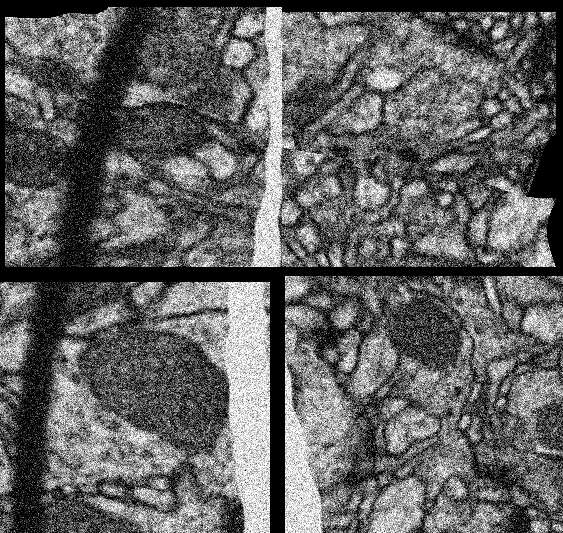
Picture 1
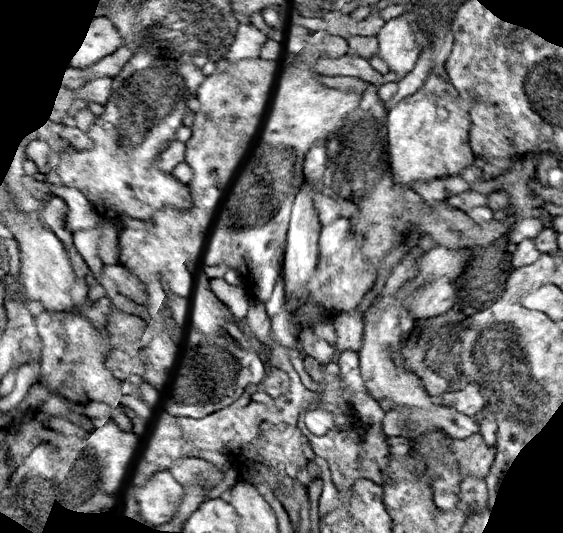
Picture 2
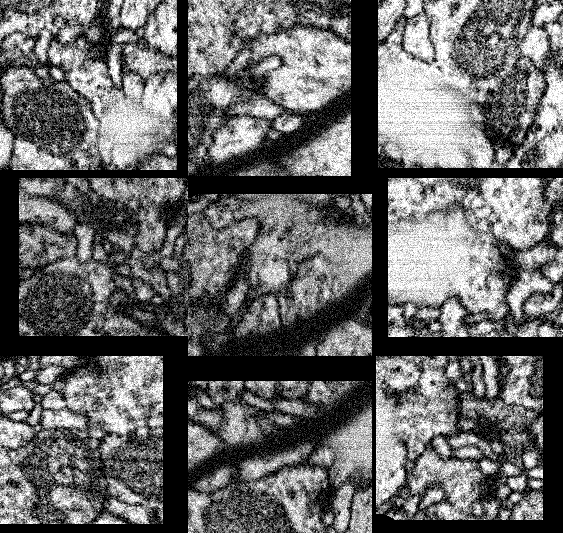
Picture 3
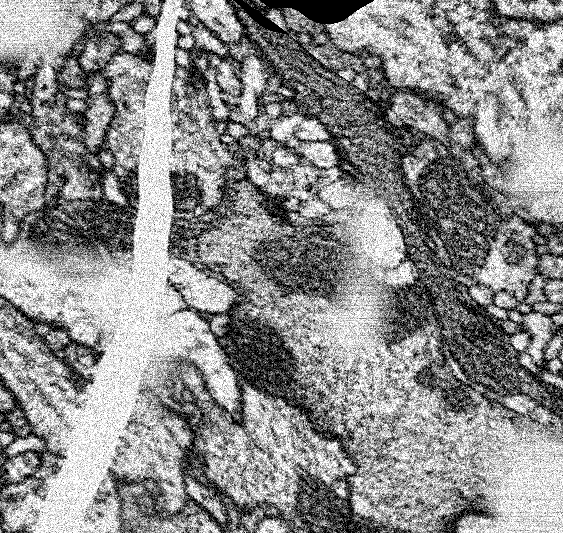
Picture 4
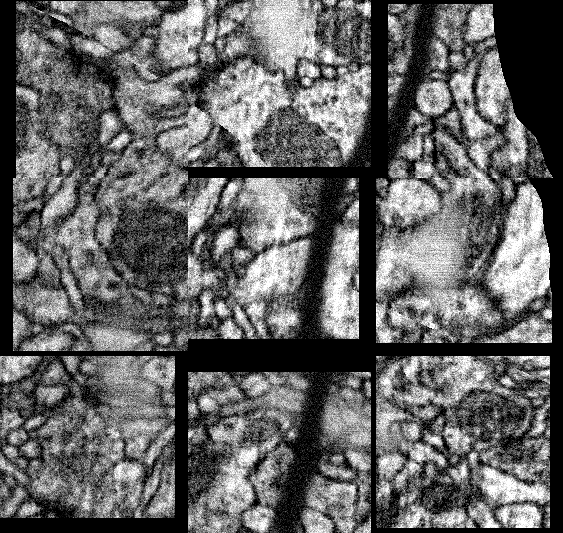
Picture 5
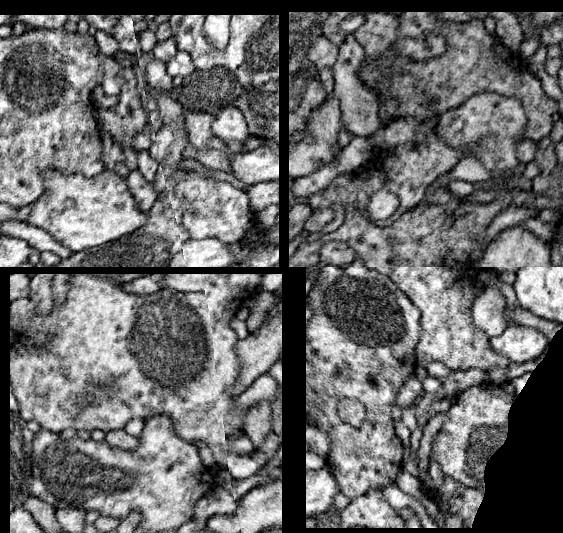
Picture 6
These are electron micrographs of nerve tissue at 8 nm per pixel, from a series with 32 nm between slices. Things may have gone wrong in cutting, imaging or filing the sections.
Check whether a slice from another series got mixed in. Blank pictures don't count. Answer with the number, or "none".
4

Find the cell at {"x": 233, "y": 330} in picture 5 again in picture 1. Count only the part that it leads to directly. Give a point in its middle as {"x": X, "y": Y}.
{"x": 308, "y": 233}

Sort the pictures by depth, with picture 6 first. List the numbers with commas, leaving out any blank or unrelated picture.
6, 2, 3, 1, 5

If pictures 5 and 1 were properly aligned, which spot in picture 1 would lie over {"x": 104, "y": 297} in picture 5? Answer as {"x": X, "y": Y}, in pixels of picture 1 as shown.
{"x": 465, "y": 288}

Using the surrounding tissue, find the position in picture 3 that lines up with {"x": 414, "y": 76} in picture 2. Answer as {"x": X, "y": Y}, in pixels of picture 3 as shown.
{"x": 250, "y": 108}

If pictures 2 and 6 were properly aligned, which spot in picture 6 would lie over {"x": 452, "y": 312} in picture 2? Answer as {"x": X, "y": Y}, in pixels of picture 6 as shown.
{"x": 241, "y": 105}

